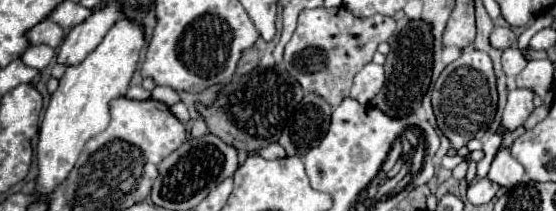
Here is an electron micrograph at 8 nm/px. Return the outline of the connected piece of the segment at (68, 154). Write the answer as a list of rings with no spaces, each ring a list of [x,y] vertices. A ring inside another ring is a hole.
[[[121,18],[105,34],[101,44],[87,54],[87,58],[75,66],[67,66],[59,88],[51,94],[49,108],[43,116],[37,144],[37,162],[39,162],[39,192],[51,192],[59,186],[71,166],[75,166],[83,144],[95,134],[103,132],[109,124],[109,102],[113,98],[125,96],[129,80],[137,68],[139,52],[145,44],[145,26],[133,22],[131,18]]]

